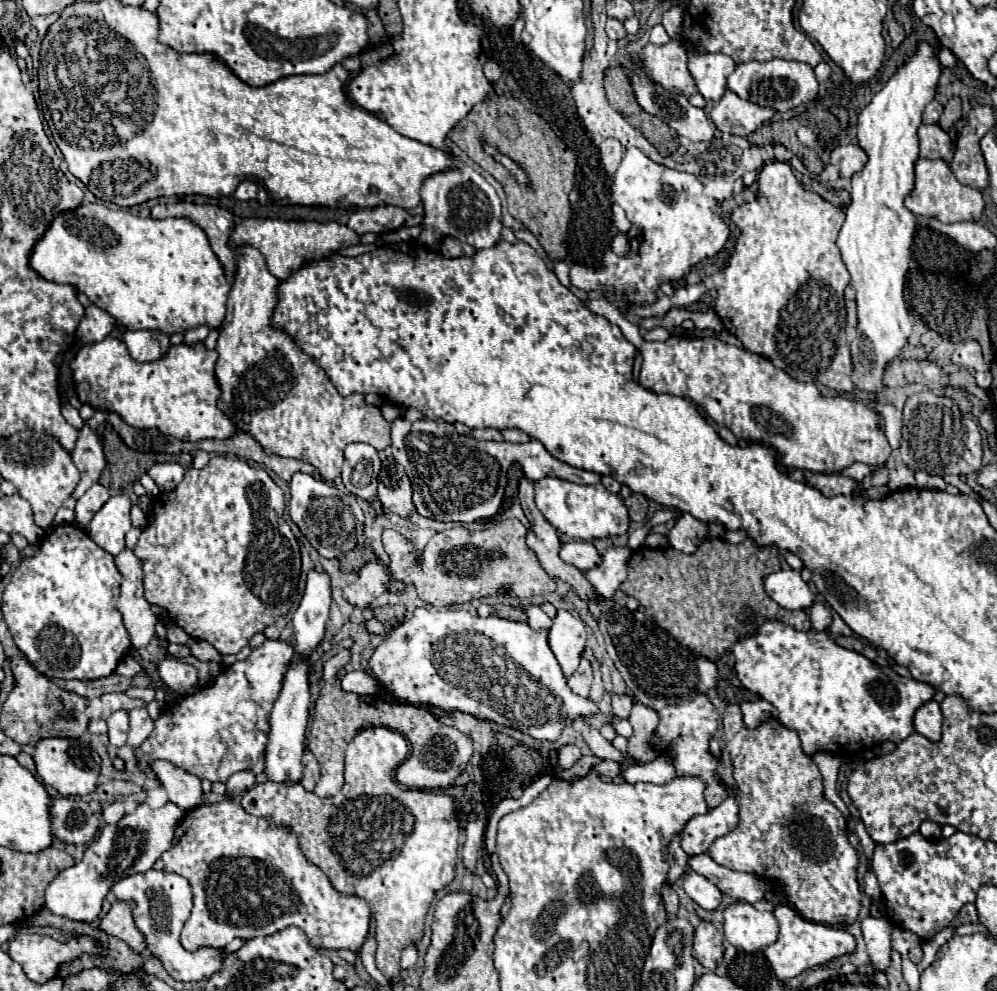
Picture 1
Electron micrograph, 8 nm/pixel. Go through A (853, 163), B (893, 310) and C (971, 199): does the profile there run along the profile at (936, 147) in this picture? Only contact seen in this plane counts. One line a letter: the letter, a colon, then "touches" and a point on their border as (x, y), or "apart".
A: apart
B: touches (919, 141)
C: touches (935, 159)

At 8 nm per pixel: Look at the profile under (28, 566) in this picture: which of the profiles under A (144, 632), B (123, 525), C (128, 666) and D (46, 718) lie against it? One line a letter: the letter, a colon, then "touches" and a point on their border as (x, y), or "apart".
A: touches (117, 602)
B: touches (98, 544)
C: touches (120, 661)
D: touches (36, 669)

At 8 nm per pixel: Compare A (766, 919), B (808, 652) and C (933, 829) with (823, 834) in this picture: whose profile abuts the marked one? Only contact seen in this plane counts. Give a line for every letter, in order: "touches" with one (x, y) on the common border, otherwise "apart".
A: apart
B: touches (796, 734)
C: apart

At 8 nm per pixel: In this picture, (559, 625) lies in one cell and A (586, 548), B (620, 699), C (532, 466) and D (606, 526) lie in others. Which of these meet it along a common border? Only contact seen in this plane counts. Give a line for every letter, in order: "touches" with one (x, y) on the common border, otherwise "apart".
A: apart
B: apart
C: apart
D: apart

